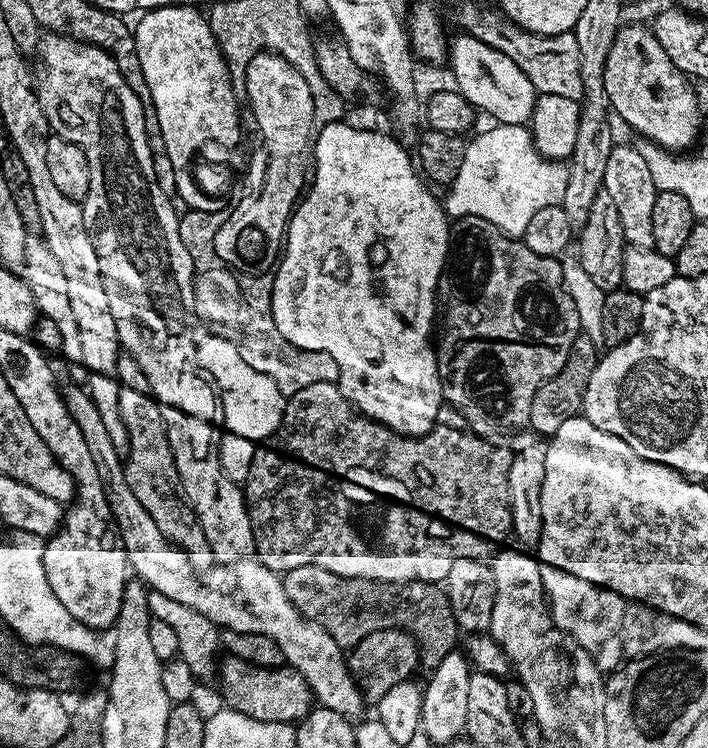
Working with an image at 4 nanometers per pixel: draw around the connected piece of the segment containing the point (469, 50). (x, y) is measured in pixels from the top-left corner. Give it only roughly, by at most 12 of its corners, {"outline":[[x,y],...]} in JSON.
{"outline":[[460,34],[456,91],[496,124],[527,125],[538,95],[511,58]]}

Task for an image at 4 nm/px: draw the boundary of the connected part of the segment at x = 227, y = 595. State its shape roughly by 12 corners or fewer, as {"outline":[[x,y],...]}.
{"outline":[[83,387],[64,401],[90,446],[128,566],[221,629],[273,639],[315,703],[359,721],[345,649],[255,558],[199,580],[134,498]]}

